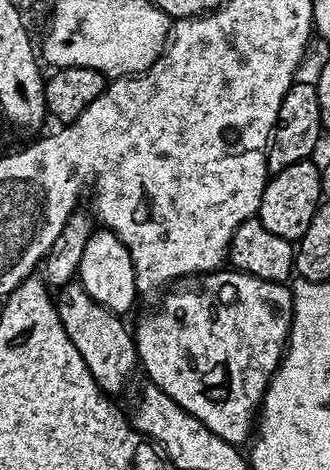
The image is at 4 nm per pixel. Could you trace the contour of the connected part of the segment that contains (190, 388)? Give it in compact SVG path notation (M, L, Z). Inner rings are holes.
M226 272L195 275L175 284L155 313L139 319L134 343L138 347L141 368L146 368L149 380L156 387L195 416L208 431L242 447L255 432L262 397L286 351L290 325L294 322L294 295L285 284L277 281L265 281L250 273Z

